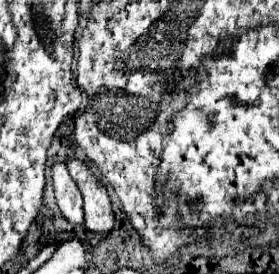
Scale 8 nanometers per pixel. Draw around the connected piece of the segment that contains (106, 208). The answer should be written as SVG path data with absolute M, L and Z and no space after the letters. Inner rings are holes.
M67 160L67 168L85 200L85 228L103 238L109 236L115 226L115 212L105 186L81 160Z

